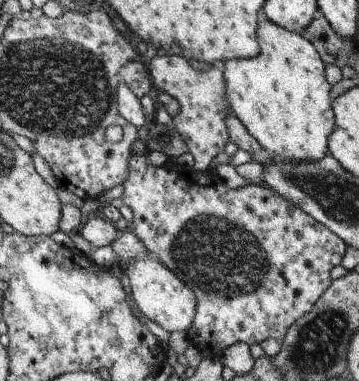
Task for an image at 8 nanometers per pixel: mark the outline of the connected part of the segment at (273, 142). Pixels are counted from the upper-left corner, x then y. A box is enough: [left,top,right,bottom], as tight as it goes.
[222,16,335,162]

